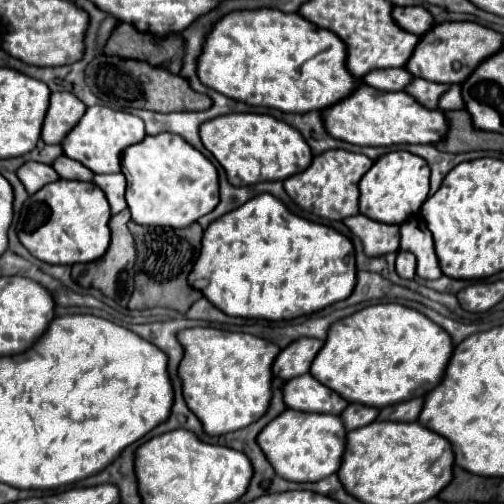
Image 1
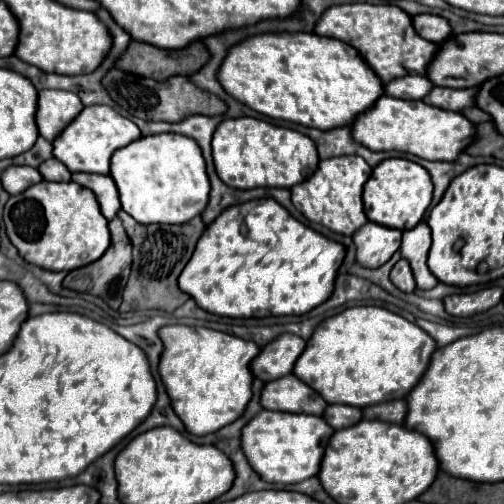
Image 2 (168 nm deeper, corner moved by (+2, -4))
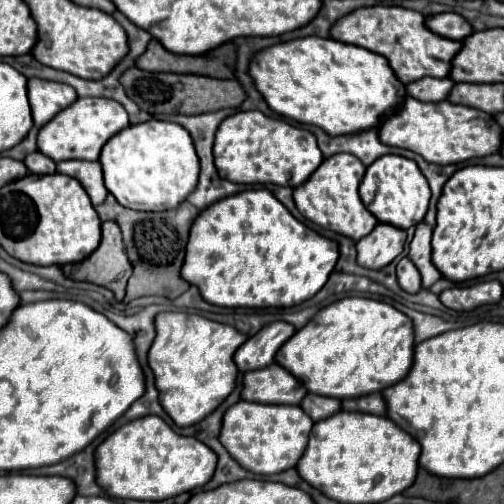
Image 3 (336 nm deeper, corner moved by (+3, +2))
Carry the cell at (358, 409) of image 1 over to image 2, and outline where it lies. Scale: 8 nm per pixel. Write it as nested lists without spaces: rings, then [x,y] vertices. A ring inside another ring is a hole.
[[[331,404],[325,408],[323,416],[321,416],[331,428],[345,428],[345,426],[353,426],[361,420],[361,410],[355,408],[355,406],[337,406],[337,404]]]

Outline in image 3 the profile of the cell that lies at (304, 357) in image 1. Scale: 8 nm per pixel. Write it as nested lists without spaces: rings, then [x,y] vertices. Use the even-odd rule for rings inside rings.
[[[288,322],[266,324],[256,336],[248,338],[234,354],[234,362],[240,372],[260,370],[274,364],[276,352],[294,336],[296,328]]]

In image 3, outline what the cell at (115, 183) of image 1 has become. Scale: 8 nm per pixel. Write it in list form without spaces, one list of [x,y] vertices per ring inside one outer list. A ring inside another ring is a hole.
[[[66,160],[58,162],[58,172],[66,176],[74,176],[76,180],[80,178],[80,184],[88,192],[90,200],[94,206],[102,204],[108,196],[108,190],[104,186],[104,176],[100,162],[86,162],[86,160]]]

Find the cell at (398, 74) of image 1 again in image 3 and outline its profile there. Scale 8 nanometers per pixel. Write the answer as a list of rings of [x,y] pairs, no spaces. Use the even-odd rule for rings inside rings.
[[[420,78],[414,84],[406,84],[406,94],[422,102],[442,102],[452,86],[454,82],[450,78]]]

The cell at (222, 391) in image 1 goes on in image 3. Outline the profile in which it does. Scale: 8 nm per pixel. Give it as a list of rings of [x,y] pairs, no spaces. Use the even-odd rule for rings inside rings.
[[[162,312],[156,316],[156,338],[148,352],[148,364],[156,378],[160,404],[176,426],[198,424],[234,392],[238,368],[232,356],[246,338],[236,328],[198,314]]]

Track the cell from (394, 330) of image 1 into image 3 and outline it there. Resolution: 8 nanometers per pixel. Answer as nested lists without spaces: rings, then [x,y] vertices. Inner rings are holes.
[[[342,298],[320,310],[304,328],[300,328],[276,354],[276,362],[284,366],[308,392],[330,398],[360,398],[382,392],[384,388],[408,376],[414,358],[414,326],[410,318],[390,304],[368,298]]]

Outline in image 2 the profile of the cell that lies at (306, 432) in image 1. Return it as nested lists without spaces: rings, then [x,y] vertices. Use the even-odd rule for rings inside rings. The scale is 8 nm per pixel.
[[[261,410],[241,430],[241,450],[251,468],[271,484],[295,484],[319,472],[323,450],[335,430],[321,418],[309,414]]]

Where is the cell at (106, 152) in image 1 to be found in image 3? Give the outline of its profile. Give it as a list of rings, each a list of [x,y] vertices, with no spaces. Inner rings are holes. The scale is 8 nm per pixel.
[[[78,98],[72,106],[54,116],[38,132],[38,150],[54,162],[62,160],[98,160],[102,146],[120,130],[130,126],[126,110],[108,98]]]

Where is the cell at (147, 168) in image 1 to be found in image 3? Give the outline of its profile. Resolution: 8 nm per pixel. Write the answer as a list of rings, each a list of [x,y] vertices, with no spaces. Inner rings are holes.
[[[150,120],[144,124],[128,126],[120,134],[112,136],[110,142],[106,142],[100,152],[100,164],[108,192],[112,192],[122,206],[142,212],[160,212],[160,210],[178,208],[188,198],[188,194],[192,194],[194,188],[198,186],[198,174],[200,174],[200,162],[190,134],[182,126],[162,120]]]

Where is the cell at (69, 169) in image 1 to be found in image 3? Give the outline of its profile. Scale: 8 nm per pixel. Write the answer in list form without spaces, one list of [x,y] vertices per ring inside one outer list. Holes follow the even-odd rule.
[[[40,152],[28,154],[24,164],[32,174],[54,174],[56,172],[56,164],[52,162],[52,158],[48,158],[46,154],[40,154]]]

